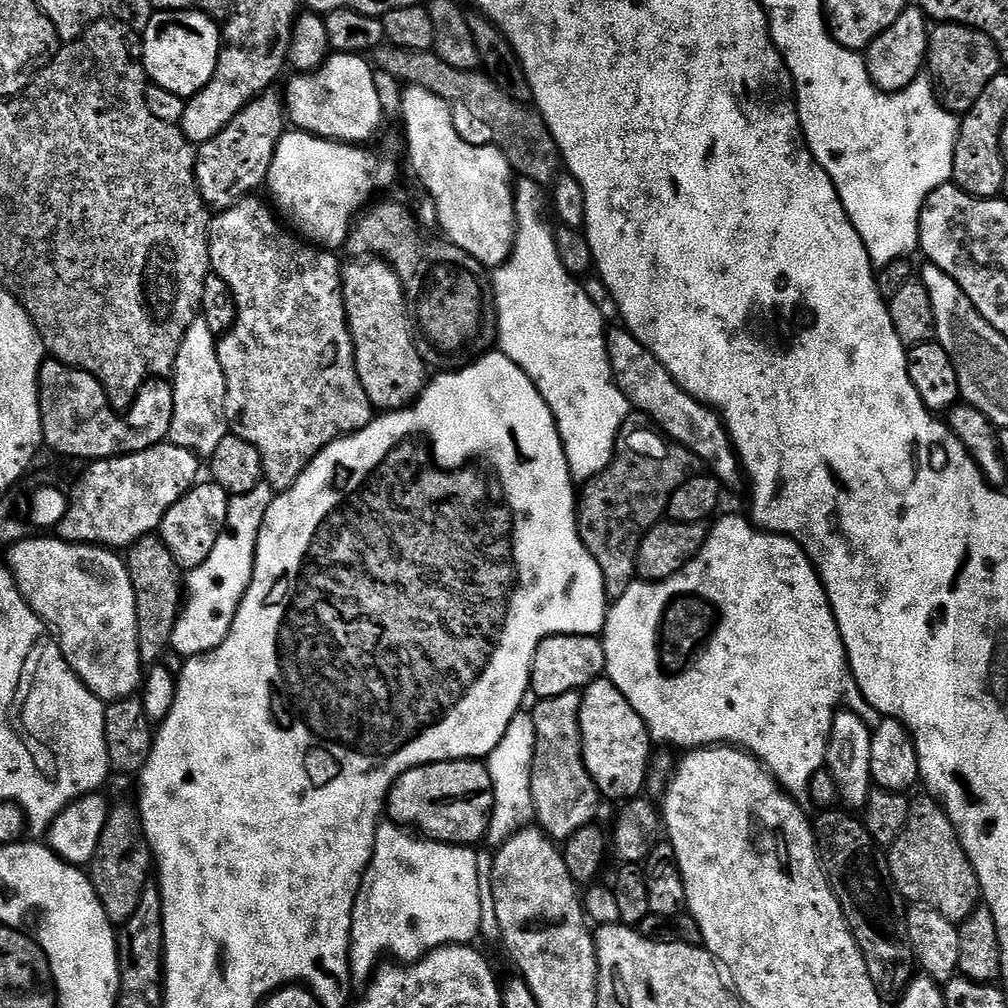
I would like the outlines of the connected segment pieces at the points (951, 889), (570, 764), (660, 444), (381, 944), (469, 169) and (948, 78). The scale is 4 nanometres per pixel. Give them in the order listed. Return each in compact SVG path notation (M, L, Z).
M931 795L913 799L902 834L887 853L892 883L905 901L929 904L947 920L963 922L981 903L980 883L974 866L958 838L956 828Z
M579 691L562 694L561 697L552 697L549 700L541 699L536 705L536 713L530 716L531 727L536 729L536 747L532 753L532 797L536 807L536 820L539 827L553 841L569 840L578 830L582 830L597 818L596 807L602 803L600 791L590 778L584 765L584 751L580 745L580 701Z
M629 415L621 426L610 466L583 485L579 493L576 517L582 542L602 570L609 601L622 598L637 579L636 555L642 538L665 519L674 490L697 475L696 467L701 464L694 453L668 439L646 416Z
M391 822L381 823L376 829L372 861L368 863L368 869L360 881L360 893L356 895L356 905L352 911L352 949L348 961L352 967L353 981L371 981L381 963L380 956L387 952L397 956L400 959L397 961L415 962L435 948L444 948L448 944L471 945L472 939L479 934L484 924L486 896L480 893L477 849L472 846L442 844L427 838L415 840L411 834L401 825Z
M413 84L403 89L405 92L400 96L400 116L404 119L404 140L408 143L408 160L412 163L412 168L416 171L416 176L420 179L422 187L428 191L427 199L430 201L434 209L434 220L440 223L440 228L448 243L458 246L462 250L466 250L466 254L470 254L477 260L479 264L484 265L489 270L494 270L500 265L508 261L508 255L512 253L512 247L516 241L516 198L514 195L514 173L512 167L509 166L508 160L504 156L504 151L497 148L495 143L488 144L471 144L468 140L460 137L460 132L456 129L456 124L452 121L453 105L448 101L438 98L438 94L434 94L430 90L426 90L422 86Z
M940 22L931 29L928 38L926 72L941 104L949 112L963 114L971 110L974 102L978 102L978 94L990 86L992 79L1001 75L1000 51L995 42L977 28Z

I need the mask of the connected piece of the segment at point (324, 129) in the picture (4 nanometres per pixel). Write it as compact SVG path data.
M332 54L316 71L293 75L286 91L286 116L291 127L311 132L323 140L338 140L357 146L372 142L368 140L375 138L384 120L384 104L376 85L377 73L373 65L364 60L367 59L363 55Z

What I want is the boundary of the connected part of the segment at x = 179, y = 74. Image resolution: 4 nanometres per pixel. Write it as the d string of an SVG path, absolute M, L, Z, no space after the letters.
M156 12L142 29L142 59L147 79L183 98L196 96L214 78L221 47L221 25L207 12Z

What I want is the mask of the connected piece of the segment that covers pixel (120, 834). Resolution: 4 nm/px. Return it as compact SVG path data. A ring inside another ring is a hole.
M120 804L117 808L115 805L108 813L90 865L92 885L113 925L122 926L134 910L138 910L138 902L142 902L142 894L150 884L148 872L150 876L153 868L154 857L148 839L144 837L144 824L137 805Z

